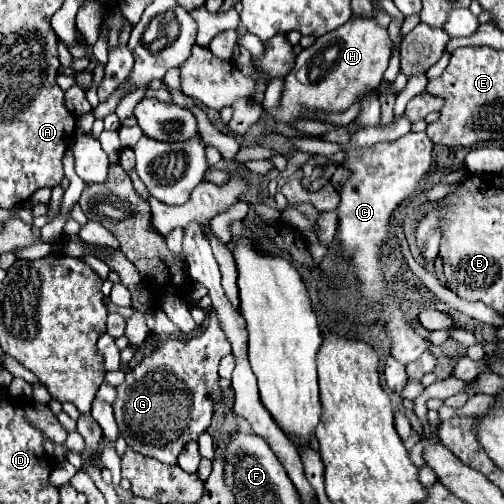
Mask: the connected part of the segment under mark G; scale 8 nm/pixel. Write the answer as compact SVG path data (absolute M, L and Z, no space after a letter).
M210 308L208 326L200 336L180 338L180 340L172 336L164 340L158 346L158 350L154 350L150 356L144 356L142 362L134 366L126 374L126 380L116 388L118 396L114 402L114 416L128 446L144 456L162 460L166 464L176 464L182 444L186 444L188 440L196 440L210 426L214 404L220 400L222 394L222 388L218 384L218 362L230 352L232 352L232 344L220 326L218 314L214 312L214 308Z

